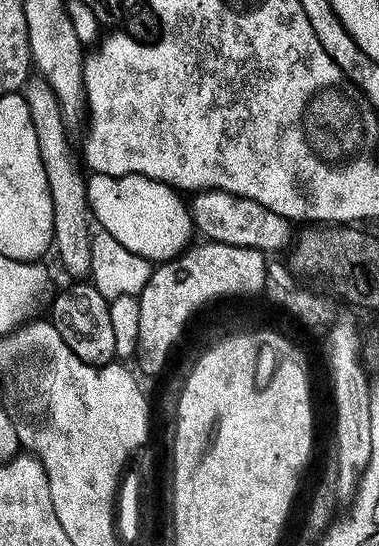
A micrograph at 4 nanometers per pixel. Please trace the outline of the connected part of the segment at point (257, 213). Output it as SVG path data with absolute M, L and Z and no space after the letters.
M207 189L196 194L197 197L191 201L191 212L193 224L198 234L202 233L202 238L218 241L224 245L234 245L235 247L247 247L248 249L258 249L260 253L272 255L282 249L288 250L295 240L295 229L289 218L283 215L275 215L263 203L255 203L255 199L240 197L234 193L228 193L222 189Z

